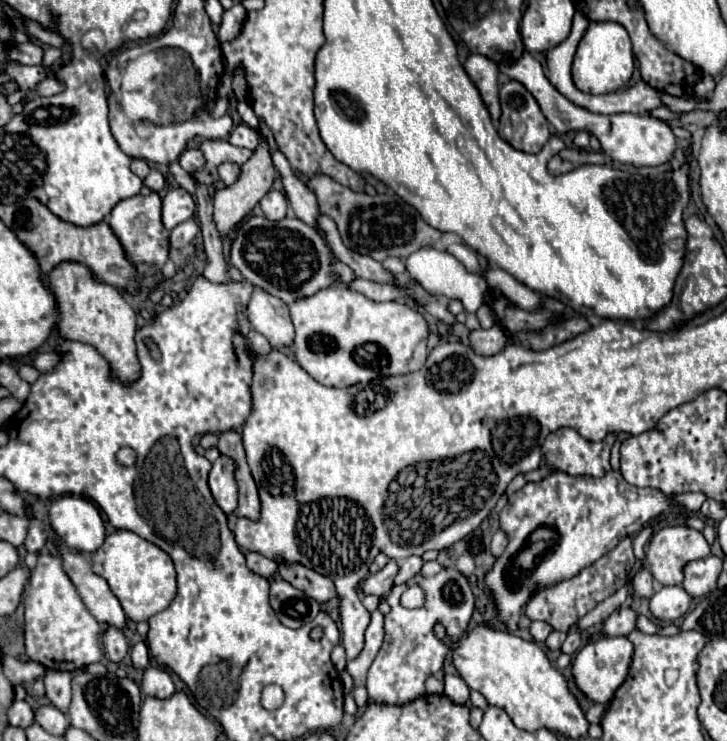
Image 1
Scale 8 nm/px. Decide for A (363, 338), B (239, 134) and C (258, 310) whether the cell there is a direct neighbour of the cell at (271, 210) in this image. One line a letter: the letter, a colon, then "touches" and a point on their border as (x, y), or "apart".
A: apart
B: apart
C: apart

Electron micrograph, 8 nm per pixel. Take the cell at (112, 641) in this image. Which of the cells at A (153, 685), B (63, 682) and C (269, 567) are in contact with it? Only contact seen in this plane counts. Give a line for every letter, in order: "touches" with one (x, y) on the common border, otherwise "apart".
A: apart
B: apart
C: apart

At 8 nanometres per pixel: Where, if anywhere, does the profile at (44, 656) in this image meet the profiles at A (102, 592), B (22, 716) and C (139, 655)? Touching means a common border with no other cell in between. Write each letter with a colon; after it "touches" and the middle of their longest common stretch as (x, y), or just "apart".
A: touches (77, 591)
B: apart
C: apart

